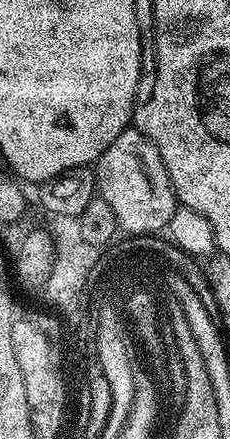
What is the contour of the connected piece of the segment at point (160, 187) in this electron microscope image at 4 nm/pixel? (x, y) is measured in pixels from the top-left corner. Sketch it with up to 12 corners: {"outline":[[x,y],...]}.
{"outline":[[128,126],[99,156],[97,195],[117,222],[173,218],[157,146]]}

